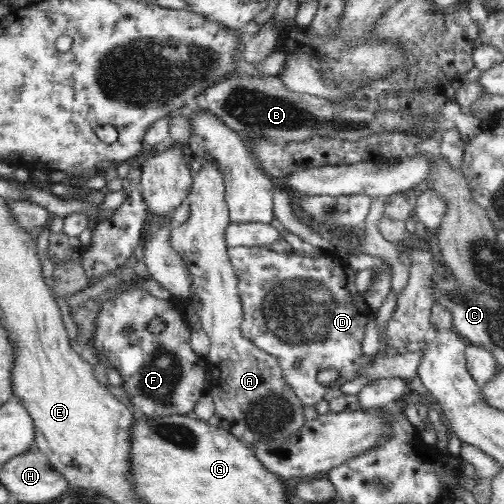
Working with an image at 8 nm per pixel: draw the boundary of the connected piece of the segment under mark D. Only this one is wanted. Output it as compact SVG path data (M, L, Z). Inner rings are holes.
M228 247L230 262L235 268L239 295L243 306L241 333L244 335L245 339L248 339L258 348L277 358L277 362L279 362L279 365L282 368L284 380L286 380L288 387L292 389L292 393L294 393L294 395L300 399L303 405L313 407L315 407L318 402L324 400L325 394L330 392L330 390L341 389L341 387L346 384L346 382L350 382L355 378L358 378L358 376L361 376L363 371L367 368L367 366L370 365L372 361L371 356L364 355L362 352L362 340L364 338L364 330L366 328L366 319L372 316L372 312L368 306L368 303L366 303L364 298L361 297L361 294L357 289L355 283L355 276L357 272L352 269L348 263L346 263L345 254L341 251L336 251L334 254L331 254L320 251L318 247L314 247L314 249L319 251L318 255L315 257L308 257L298 253L297 251L276 252L268 247ZM331 369L338 371L341 378L329 386L322 386L322 384L320 384L320 382L317 380L318 374L320 374L320 372L324 372L325 370Z

